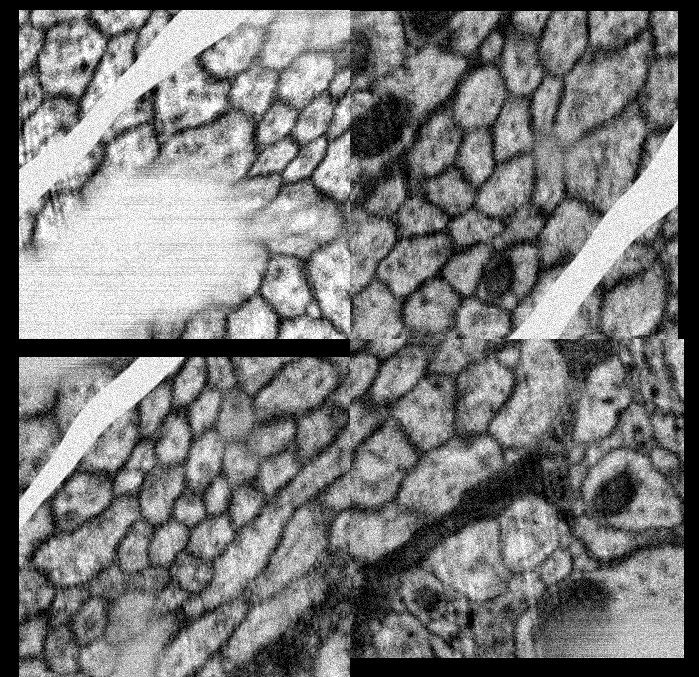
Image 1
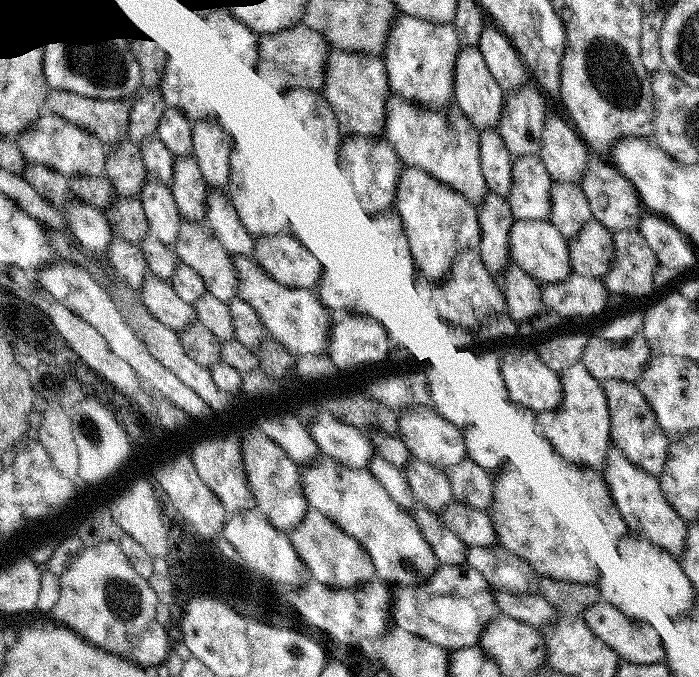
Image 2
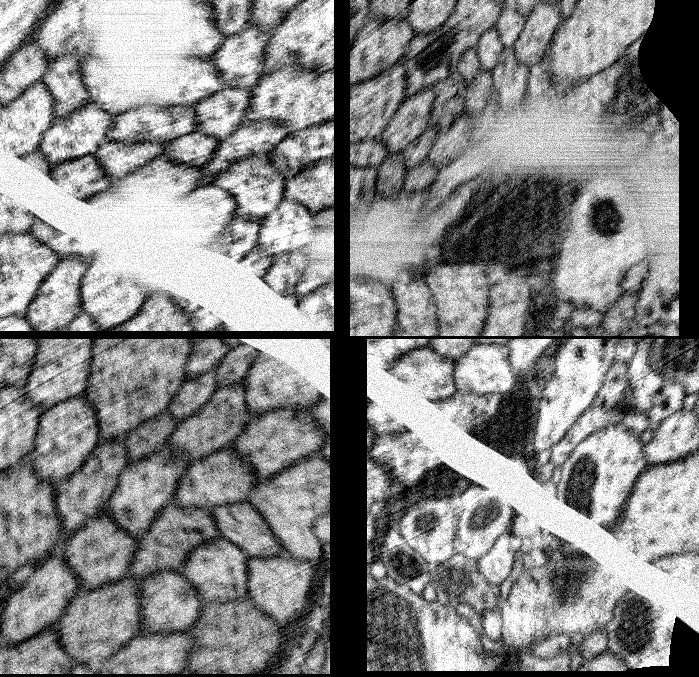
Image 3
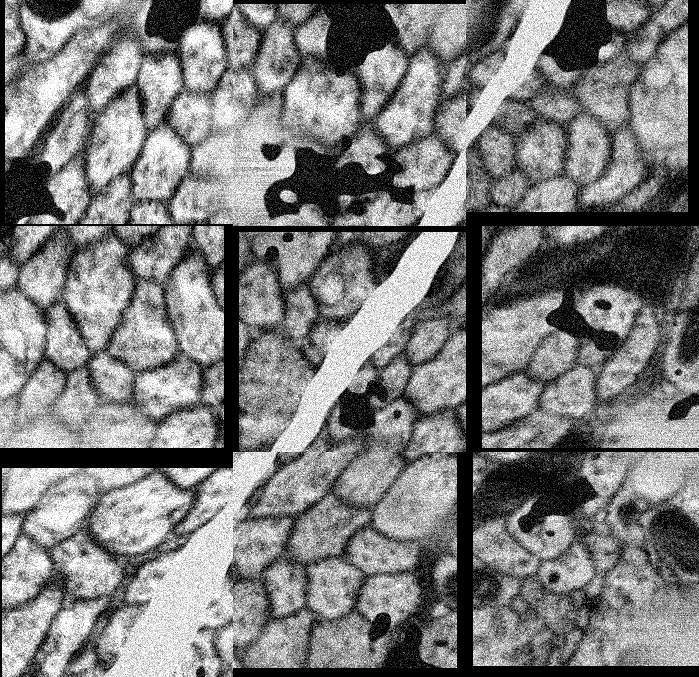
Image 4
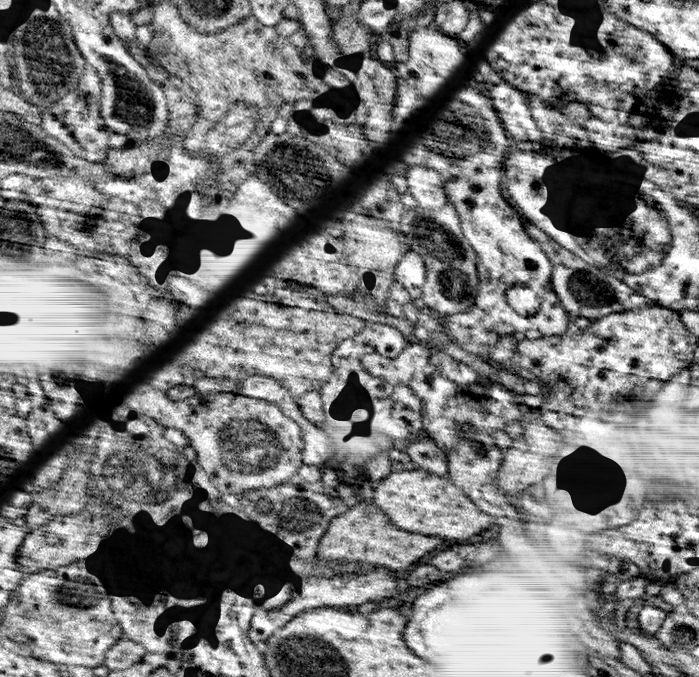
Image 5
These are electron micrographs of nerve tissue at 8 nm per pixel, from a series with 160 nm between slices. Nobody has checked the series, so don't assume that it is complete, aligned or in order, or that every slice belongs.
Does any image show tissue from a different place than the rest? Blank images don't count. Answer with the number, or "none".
5

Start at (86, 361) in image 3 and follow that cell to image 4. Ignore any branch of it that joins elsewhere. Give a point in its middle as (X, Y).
(169, 390)

